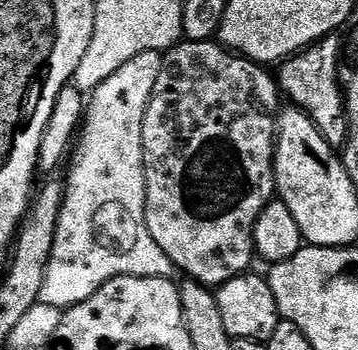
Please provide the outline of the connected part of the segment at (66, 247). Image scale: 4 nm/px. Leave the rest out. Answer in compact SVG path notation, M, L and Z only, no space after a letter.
M160 52L137 53L90 92L81 118L81 130L77 135L79 148L76 151L74 148L75 160L65 178L63 204L57 217L53 249L45 269L39 302L66 309L88 299L101 285L122 275L162 279L172 274L169 257L165 257L161 245L153 241L153 233L149 233L145 217L147 190L143 172L143 117L162 64Z

